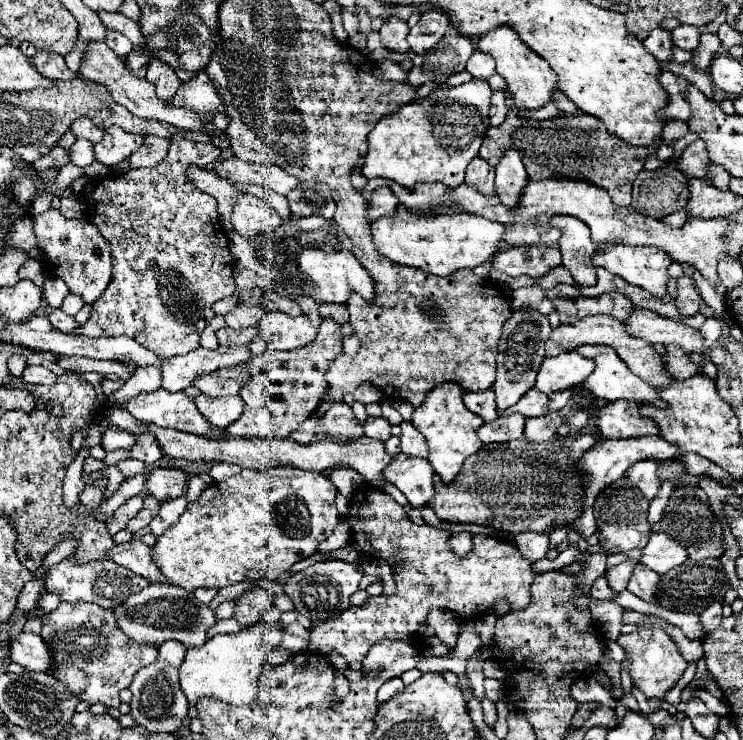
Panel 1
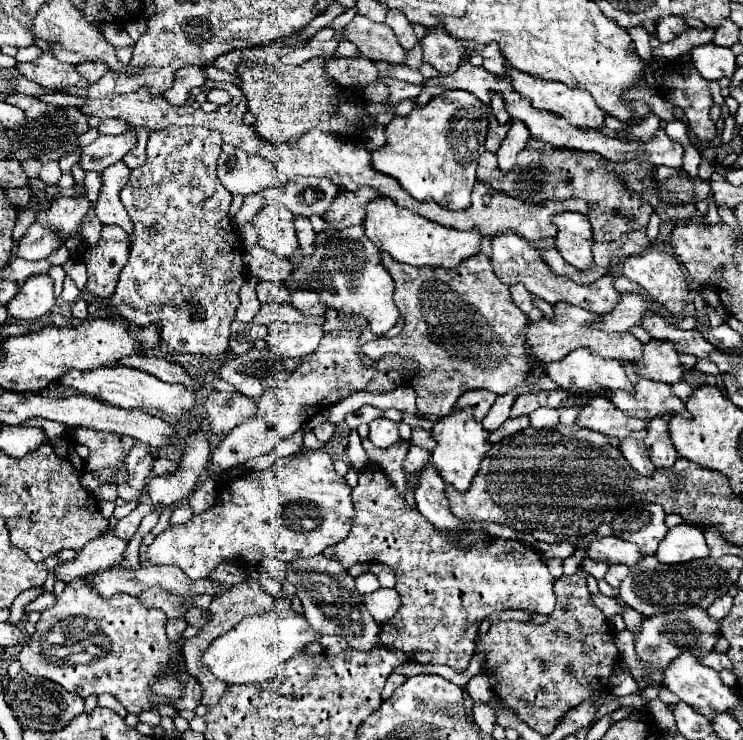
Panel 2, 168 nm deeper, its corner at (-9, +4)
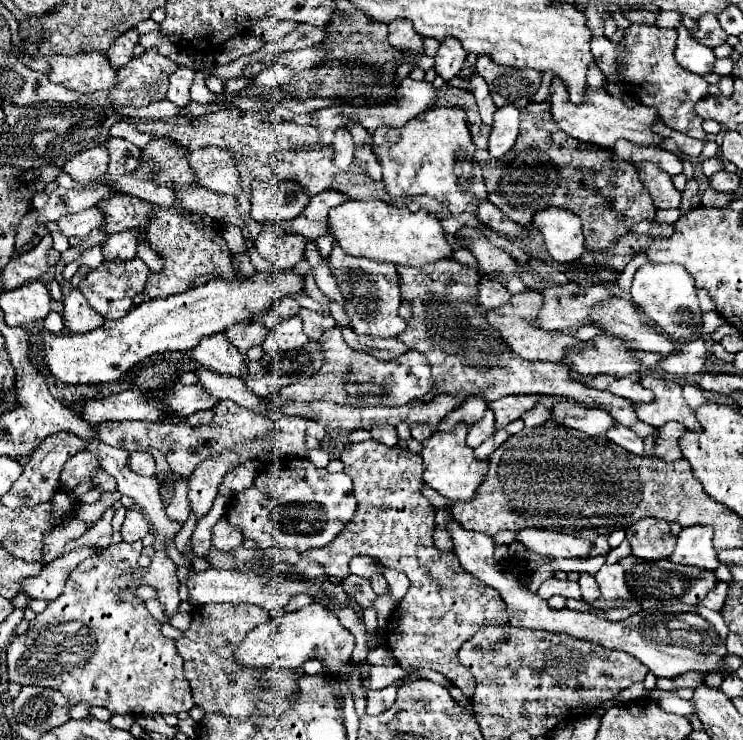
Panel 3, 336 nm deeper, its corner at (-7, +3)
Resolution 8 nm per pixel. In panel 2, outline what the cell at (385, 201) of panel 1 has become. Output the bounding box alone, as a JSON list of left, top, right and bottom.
[321,187,377,229]

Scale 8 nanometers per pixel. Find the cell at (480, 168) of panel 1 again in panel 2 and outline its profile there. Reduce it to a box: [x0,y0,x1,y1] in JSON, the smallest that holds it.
[477,139,653,243]

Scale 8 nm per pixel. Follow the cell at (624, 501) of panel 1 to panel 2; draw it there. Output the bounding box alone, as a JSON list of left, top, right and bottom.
[613,503,667,555]

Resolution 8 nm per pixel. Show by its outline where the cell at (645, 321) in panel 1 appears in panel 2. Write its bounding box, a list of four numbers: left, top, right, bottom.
[593,293,647,331]

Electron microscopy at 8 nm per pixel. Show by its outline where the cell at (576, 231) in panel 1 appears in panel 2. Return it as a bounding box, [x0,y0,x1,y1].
[553,213,593,269]

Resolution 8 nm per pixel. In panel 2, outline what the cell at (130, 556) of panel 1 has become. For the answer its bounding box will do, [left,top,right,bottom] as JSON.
[55,533,127,583]

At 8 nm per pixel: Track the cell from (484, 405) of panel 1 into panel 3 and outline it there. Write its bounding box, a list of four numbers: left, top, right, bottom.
[435,396,487,432]

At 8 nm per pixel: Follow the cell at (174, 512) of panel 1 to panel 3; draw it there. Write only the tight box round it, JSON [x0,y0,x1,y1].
[7,542,195,716]

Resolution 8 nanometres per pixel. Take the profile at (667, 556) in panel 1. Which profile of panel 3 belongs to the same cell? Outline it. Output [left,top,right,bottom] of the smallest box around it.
[669,526,717,568]

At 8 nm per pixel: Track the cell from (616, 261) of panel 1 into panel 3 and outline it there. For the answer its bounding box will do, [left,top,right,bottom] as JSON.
[631,262,701,342]

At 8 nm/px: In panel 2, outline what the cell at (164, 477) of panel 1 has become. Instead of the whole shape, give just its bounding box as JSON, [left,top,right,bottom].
[151,457,177,475]

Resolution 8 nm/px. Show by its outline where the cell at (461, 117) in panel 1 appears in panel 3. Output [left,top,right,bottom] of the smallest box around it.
[373,106,487,214]

